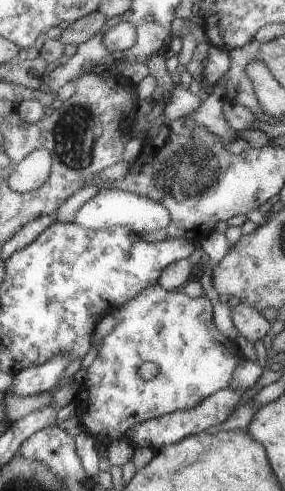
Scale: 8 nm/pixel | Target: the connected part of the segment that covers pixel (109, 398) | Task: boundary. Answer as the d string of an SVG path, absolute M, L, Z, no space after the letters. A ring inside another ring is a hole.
M157 283L149 285L135 299L115 305L110 314L117 317L117 327L111 335L103 337L92 364L87 368L87 379L81 385L78 396L73 399L75 413L82 427L105 447L112 441L125 439L129 429L137 423L197 407L213 393L229 388L235 379L241 350L236 342L219 331L213 321L213 305L205 296L191 298L184 291L169 291ZM149 361L159 364L160 372L155 379L145 382L140 367Z

